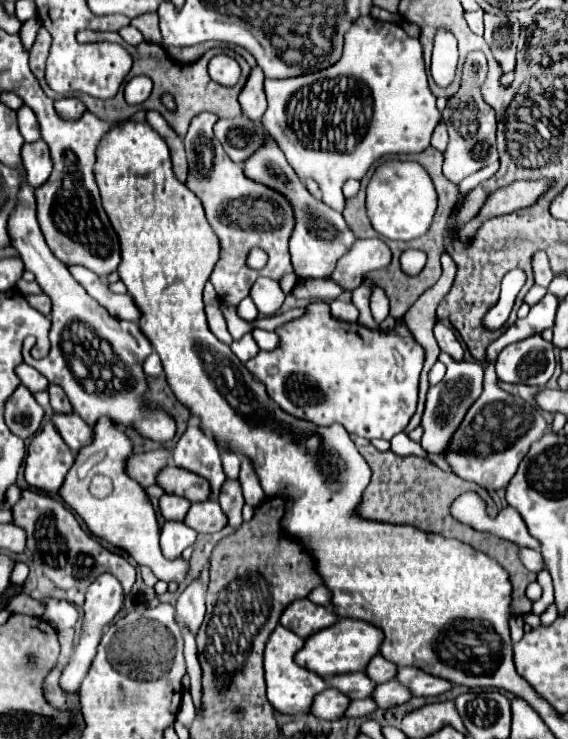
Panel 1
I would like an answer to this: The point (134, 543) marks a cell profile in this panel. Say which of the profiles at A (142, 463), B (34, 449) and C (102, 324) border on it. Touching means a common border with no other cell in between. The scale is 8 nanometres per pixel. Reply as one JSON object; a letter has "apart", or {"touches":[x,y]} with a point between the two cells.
{"A":{"touches":[128,475]},"B":{"touches":[65,474]},"C":{"touches":[110,420]}}

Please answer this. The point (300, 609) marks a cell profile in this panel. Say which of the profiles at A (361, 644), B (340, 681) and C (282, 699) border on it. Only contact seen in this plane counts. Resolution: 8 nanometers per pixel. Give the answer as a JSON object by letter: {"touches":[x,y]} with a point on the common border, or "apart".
{"A":{"touches":[323,628]},"B":"apart","C":{"touches":[291,630]}}

